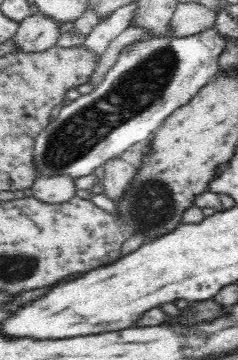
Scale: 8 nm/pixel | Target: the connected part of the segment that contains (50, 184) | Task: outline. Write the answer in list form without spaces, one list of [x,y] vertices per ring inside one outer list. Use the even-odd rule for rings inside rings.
[[[42,176],[32,185],[33,197],[48,204],[60,204],[76,196],[77,186],[71,176]]]

